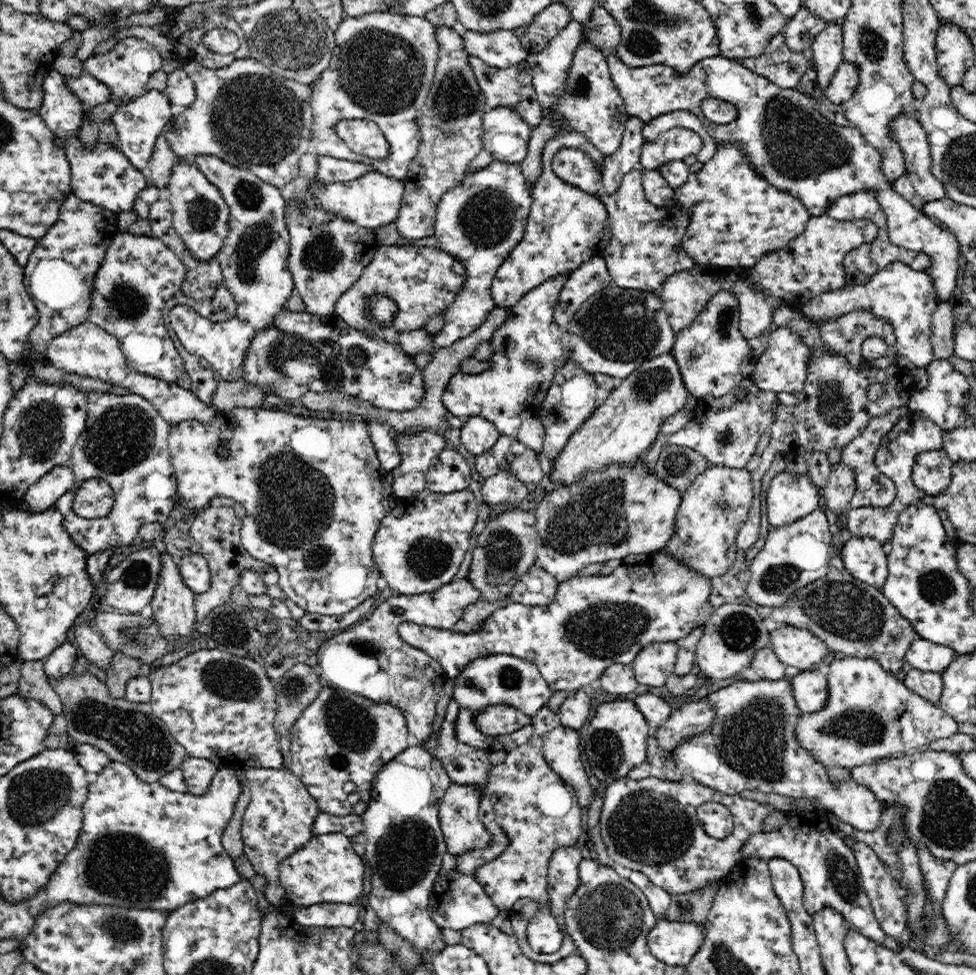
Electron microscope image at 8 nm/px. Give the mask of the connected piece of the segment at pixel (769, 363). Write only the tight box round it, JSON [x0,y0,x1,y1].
[751,327,811,395]

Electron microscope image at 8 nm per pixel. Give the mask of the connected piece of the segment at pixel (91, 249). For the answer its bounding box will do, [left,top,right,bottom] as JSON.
[23,194,118,276]

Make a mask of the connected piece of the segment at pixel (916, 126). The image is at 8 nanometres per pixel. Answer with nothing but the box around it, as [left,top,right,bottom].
[889,113,945,202]

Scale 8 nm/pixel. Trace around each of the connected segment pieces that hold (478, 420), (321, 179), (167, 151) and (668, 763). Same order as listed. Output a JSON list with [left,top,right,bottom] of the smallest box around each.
[[461,416,500,459],[315,156,373,187],[148,130,178,189],[628,734,685,782]]

